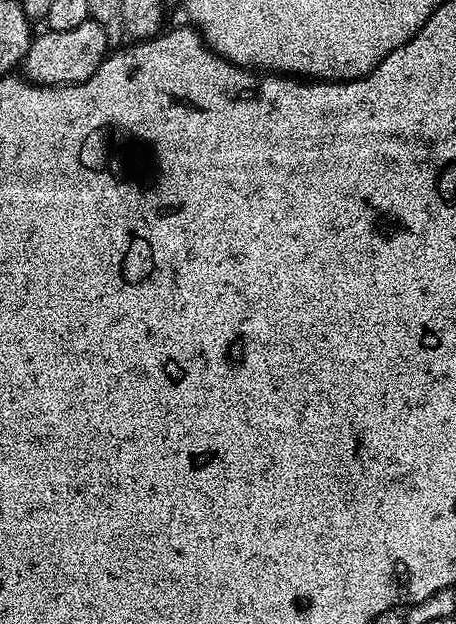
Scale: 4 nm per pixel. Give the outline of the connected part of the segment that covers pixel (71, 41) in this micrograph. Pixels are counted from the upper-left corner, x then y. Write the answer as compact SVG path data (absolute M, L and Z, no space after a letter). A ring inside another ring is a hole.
M90 17L81 25L77 25L77 29L69 29L68 31L44 30L42 34L36 34L32 38L27 55L22 61L21 71L30 82L41 83L44 87L63 87L66 83L84 83L89 77L93 77L93 73L97 73L97 69L109 54L107 28L97 25Z

